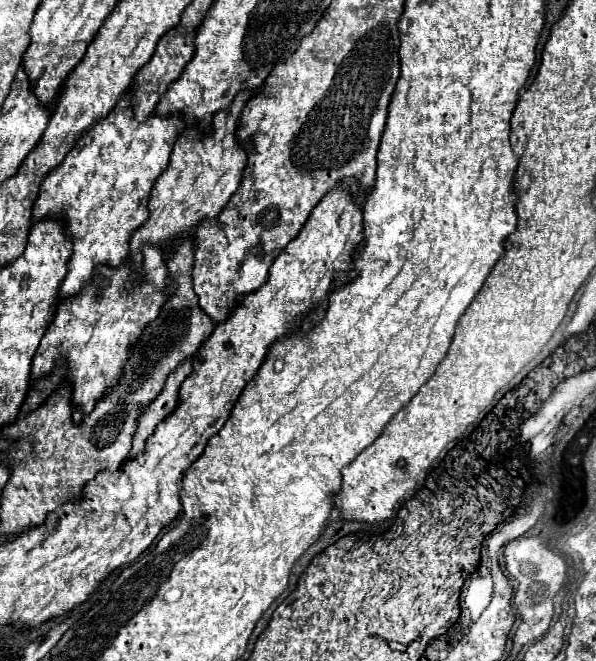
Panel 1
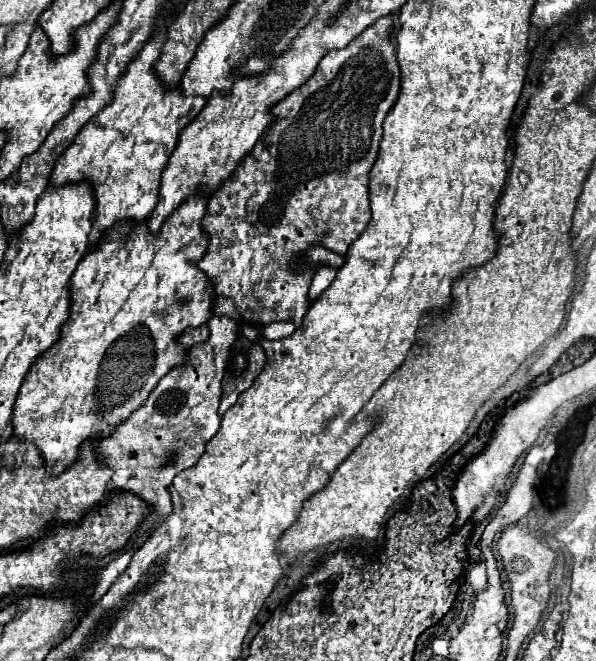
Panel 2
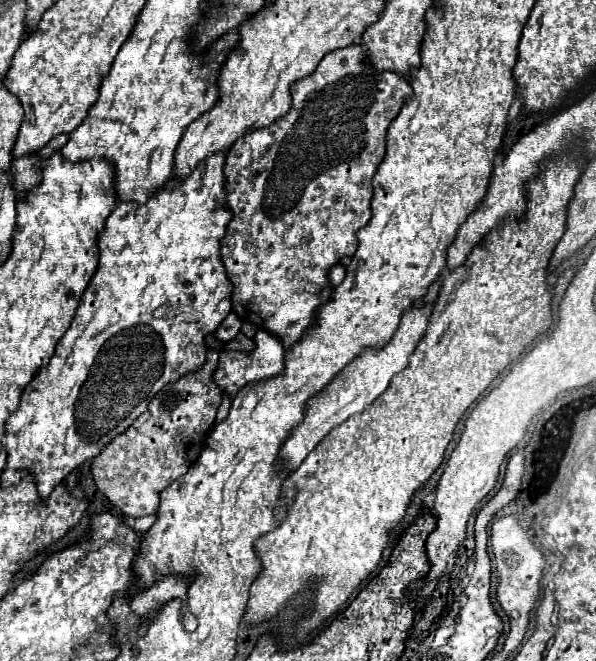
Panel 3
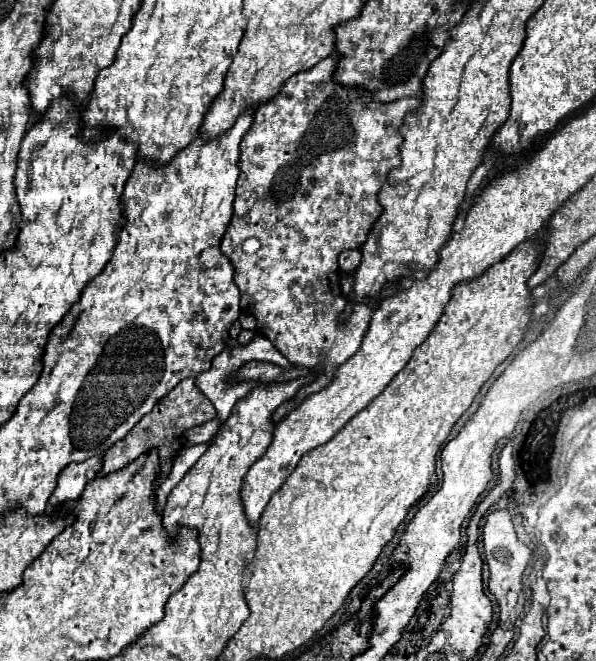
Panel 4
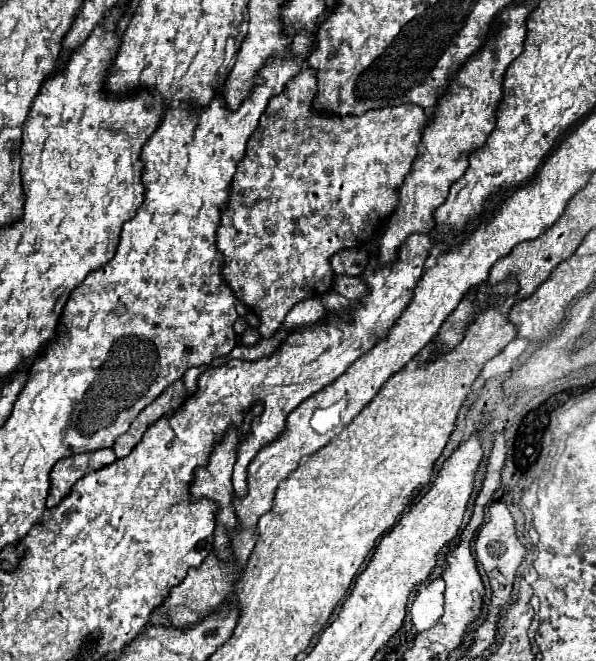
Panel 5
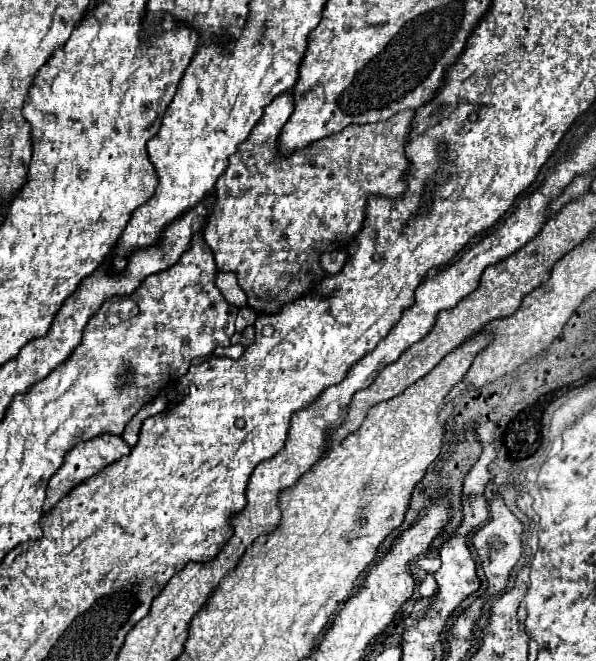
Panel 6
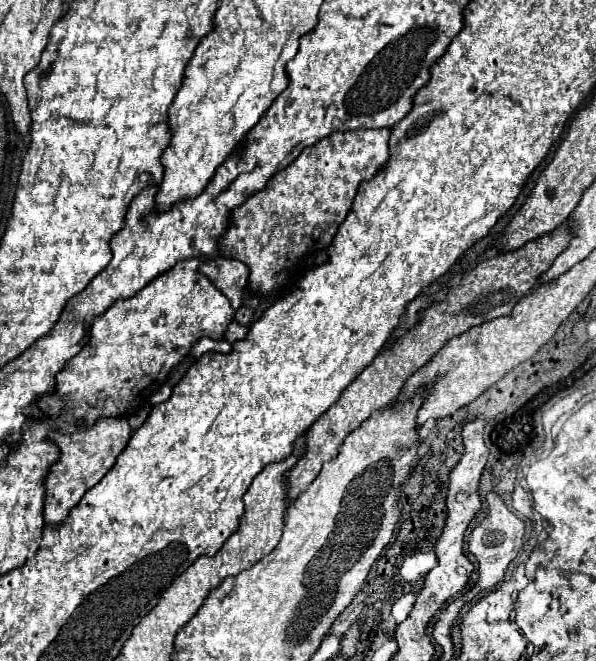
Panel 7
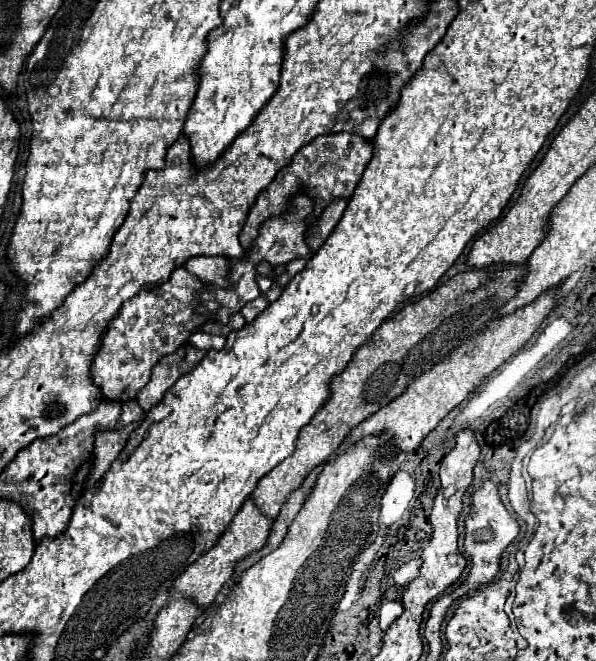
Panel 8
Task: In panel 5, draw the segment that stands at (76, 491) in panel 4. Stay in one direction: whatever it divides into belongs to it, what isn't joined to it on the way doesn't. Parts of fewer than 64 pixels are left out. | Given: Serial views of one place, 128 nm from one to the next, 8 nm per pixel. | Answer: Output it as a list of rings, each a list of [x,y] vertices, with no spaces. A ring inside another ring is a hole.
[[[104,448],[104,450],[96,450],[96,452],[86,452],[86,454],[76,454],[76,456],[68,456],[64,460],[60,460],[50,478],[52,478],[52,486],[50,486],[50,496],[46,506],[52,508],[56,504],[60,504],[62,498],[66,498],[70,494],[70,488],[88,472],[92,470],[100,470],[106,464],[112,464],[116,460],[112,448]]]

